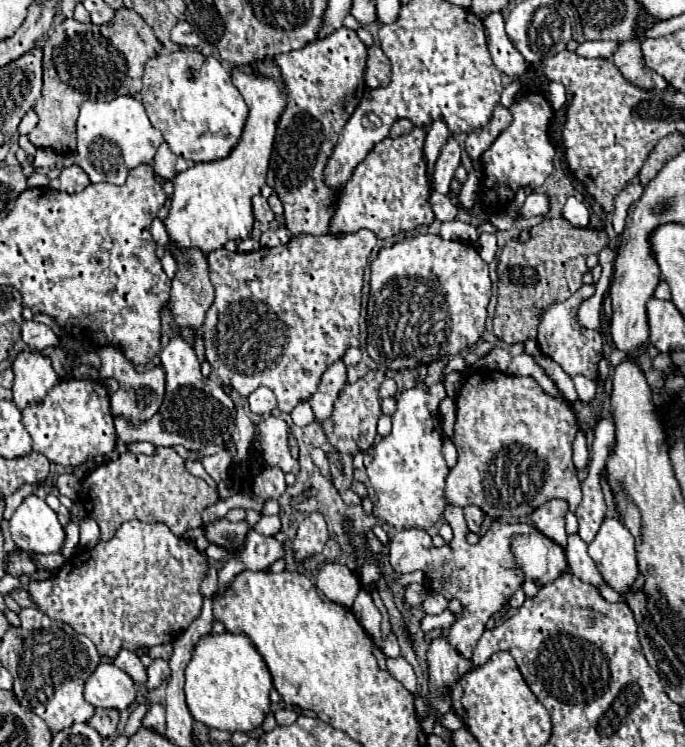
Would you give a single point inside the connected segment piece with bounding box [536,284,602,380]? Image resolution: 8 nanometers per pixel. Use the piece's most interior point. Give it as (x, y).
(578, 350)

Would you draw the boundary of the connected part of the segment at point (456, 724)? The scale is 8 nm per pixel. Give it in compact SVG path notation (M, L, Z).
M446 712L446 714L440 718L440 724L442 724L444 728L448 728L448 730L458 730L458 728L464 726L464 722L462 722L454 712Z

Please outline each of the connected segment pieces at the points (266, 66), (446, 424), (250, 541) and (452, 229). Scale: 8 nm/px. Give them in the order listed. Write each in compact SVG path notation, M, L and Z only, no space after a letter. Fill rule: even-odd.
M262 58L254 60L250 68L252 70L232 68L232 82L250 108L238 144L226 158L214 162L198 162L194 164L194 168L178 174L172 180L172 208L168 210L168 218L164 224L170 238L180 248L196 246L204 254L208 254L210 250L222 248L228 240L242 240L250 236L254 224L250 198L258 194L260 188L266 184L276 126L286 108L286 82L282 80L276 62L272 58Z
M444 410L440 412L440 416L442 416L442 430L444 430L444 434L452 440L452 436L454 436L454 420L456 420L456 416L454 416L454 412L450 410L450 412L446 412L444 414Z
M254 528L248 532L244 546L234 552L228 562L218 570L218 596L222 596L234 578L244 570L264 570L270 564L274 564L278 558L282 558L284 546L276 538L268 538L258 534Z
M460 220L442 222L440 236L442 236L444 240L460 240L460 242L470 242L470 244L476 244L476 240L478 240L476 228L474 228L472 224L460 222Z

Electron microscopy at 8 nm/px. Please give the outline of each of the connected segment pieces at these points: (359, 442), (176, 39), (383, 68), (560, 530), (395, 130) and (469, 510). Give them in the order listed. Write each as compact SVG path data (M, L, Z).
M368 372L354 384L346 384L346 388L340 392L340 398L334 404L332 416L322 422L322 428L326 432L328 442L340 452L340 454L358 454L366 452L376 438L376 422L380 418L380 400L378 400L378 388L384 380L382 372Z
M180 20L172 30L172 42L186 48L196 48L200 44L200 38L197 31L186 20Z
M380 46L368 48L368 66L366 66L366 84L370 88L384 88L390 84L390 60Z
M546 502L532 514L532 526L542 532L546 538L556 542L558 546L566 548L566 532L564 532L564 516L566 516L566 502Z
M402 118L402 120L396 120L396 122L392 124L390 136L392 136L392 138L398 138L398 136L402 136L402 134L408 134L410 130L412 130L412 122L406 120L406 118Z
M466 506L464 508L464 516L466 516L466 522L468 522L470 532L480 534L480 526L482 526L482 520L484 520L484 512L478 510L478 506Z

